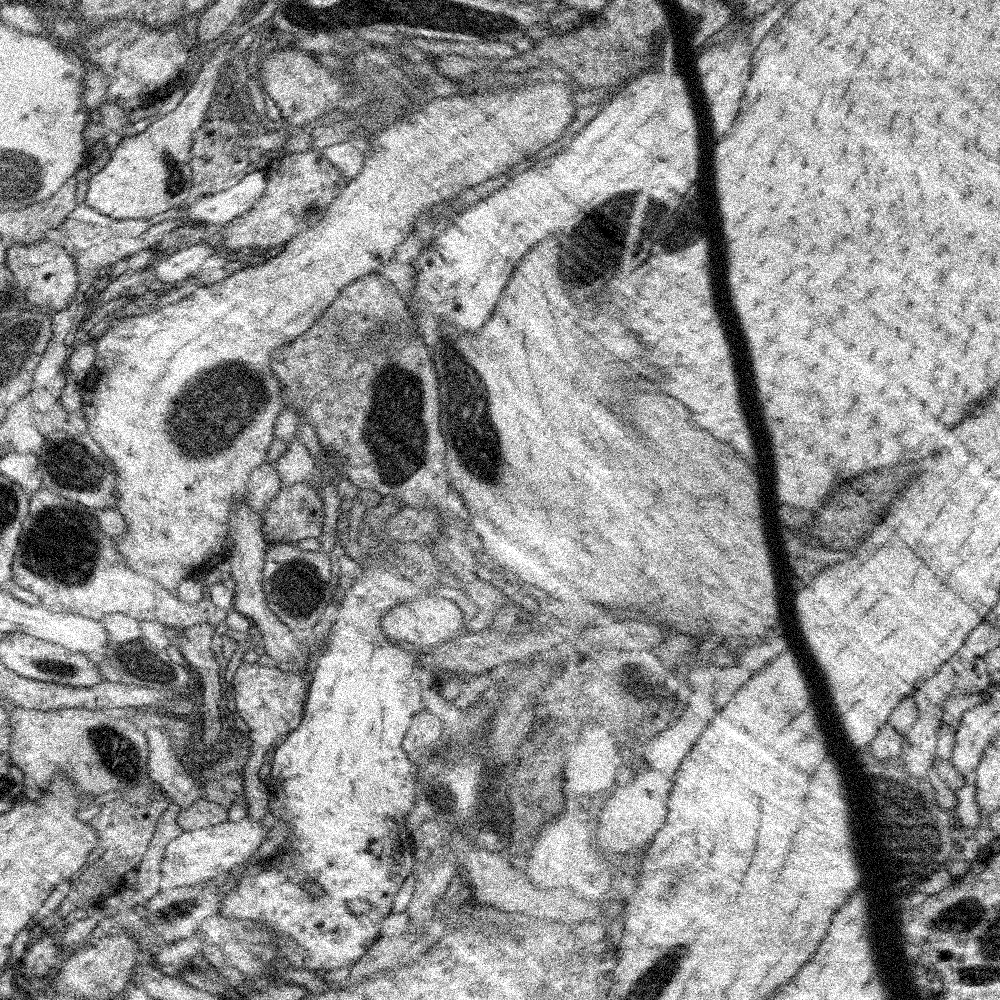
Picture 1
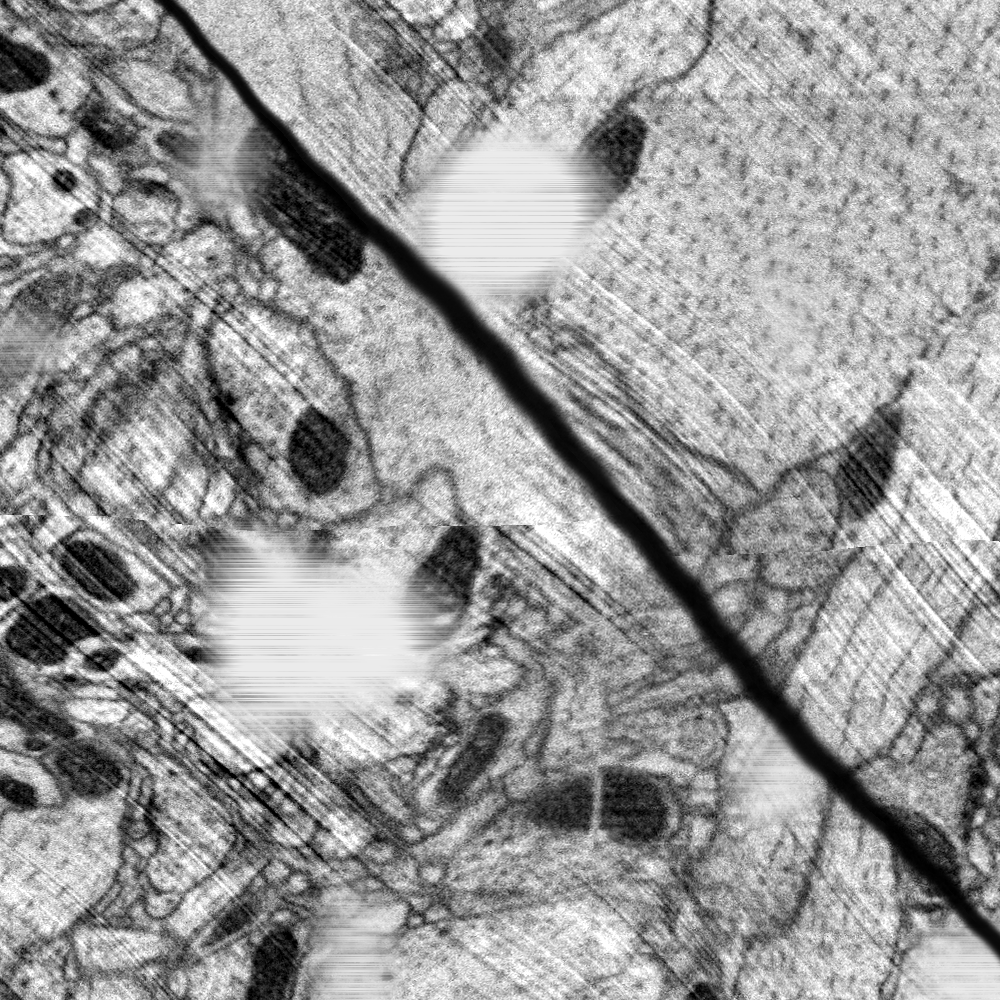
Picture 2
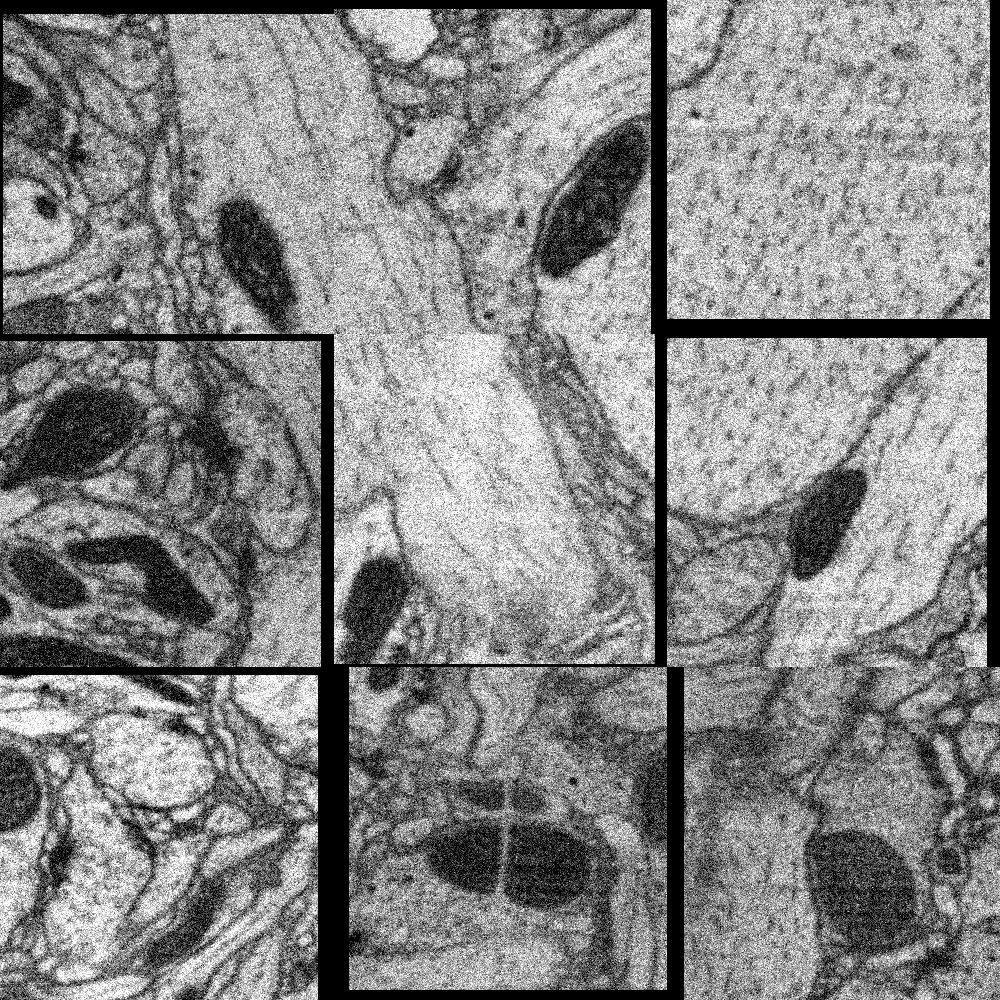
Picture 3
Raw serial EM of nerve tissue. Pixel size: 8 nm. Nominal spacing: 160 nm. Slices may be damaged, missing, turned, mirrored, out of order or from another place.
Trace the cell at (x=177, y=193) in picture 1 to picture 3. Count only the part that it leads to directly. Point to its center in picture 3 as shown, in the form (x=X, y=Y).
(x=36, y=231)

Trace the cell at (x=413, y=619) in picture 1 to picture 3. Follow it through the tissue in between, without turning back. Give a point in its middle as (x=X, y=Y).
(x=427, y=722)

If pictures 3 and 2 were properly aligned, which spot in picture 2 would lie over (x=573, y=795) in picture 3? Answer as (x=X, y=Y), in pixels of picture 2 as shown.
(x=674, y=738)

